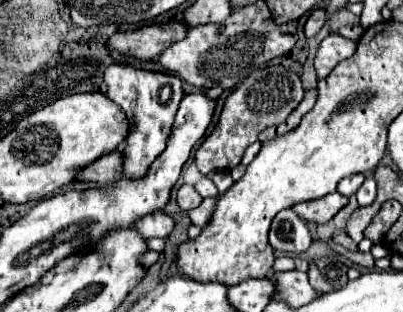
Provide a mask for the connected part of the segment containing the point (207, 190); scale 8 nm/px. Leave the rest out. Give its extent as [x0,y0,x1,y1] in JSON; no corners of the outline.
[195,177,219,199]

